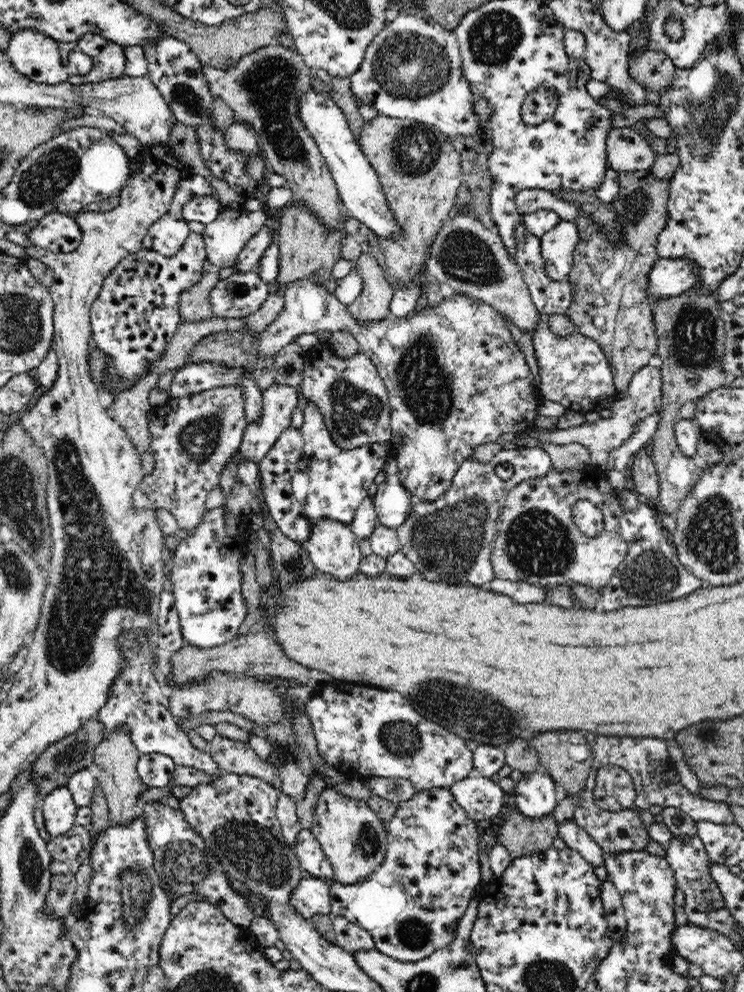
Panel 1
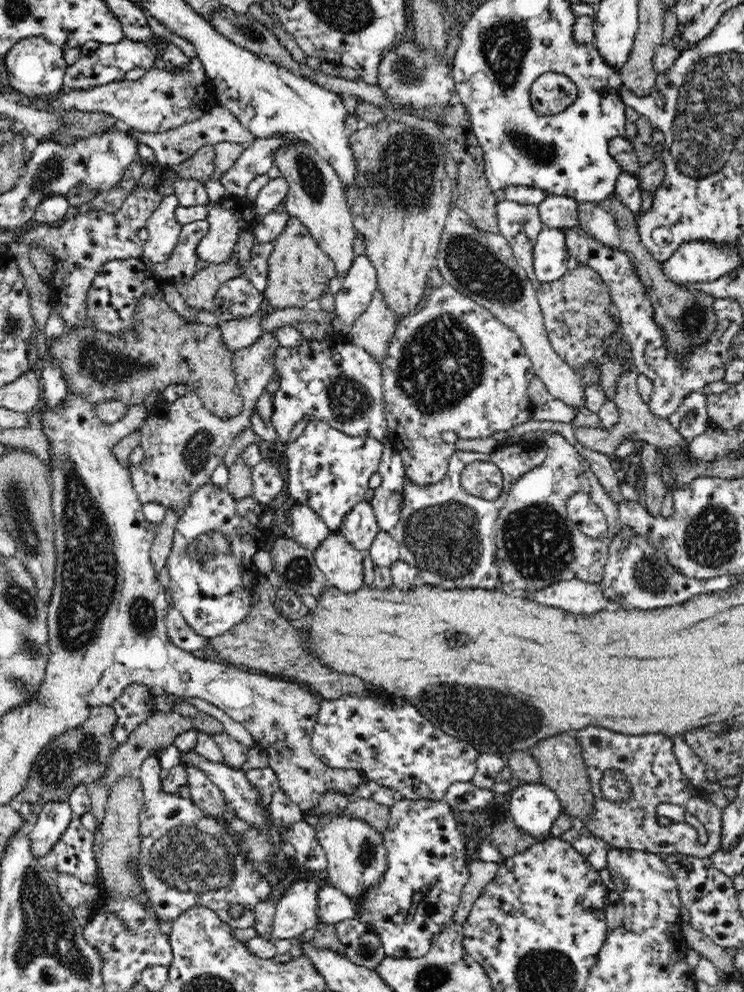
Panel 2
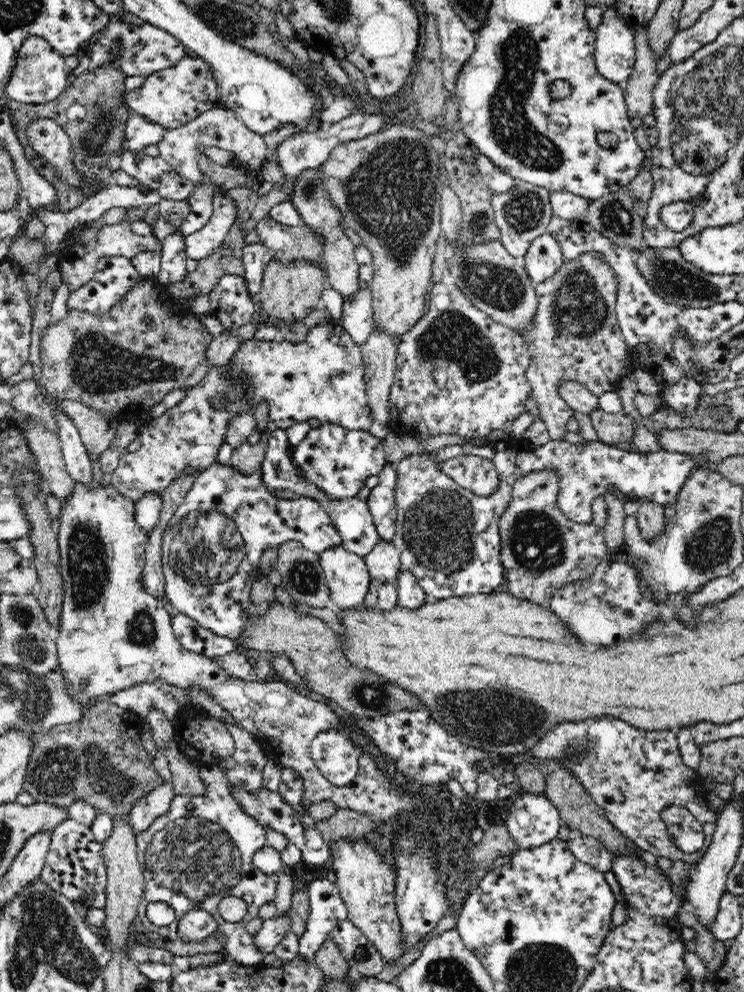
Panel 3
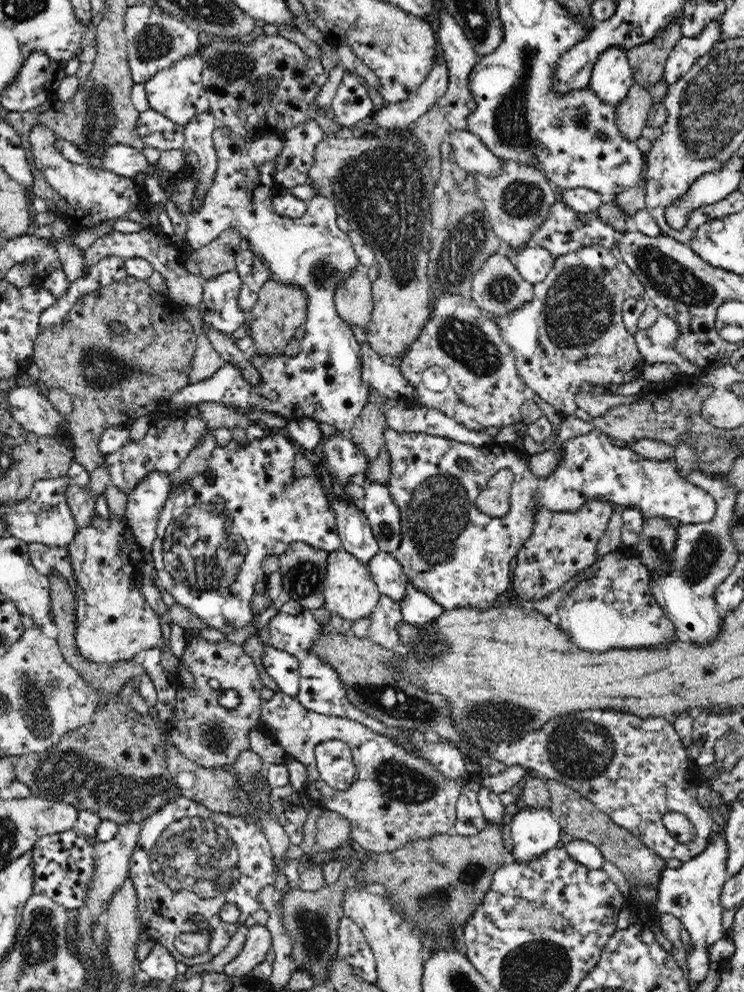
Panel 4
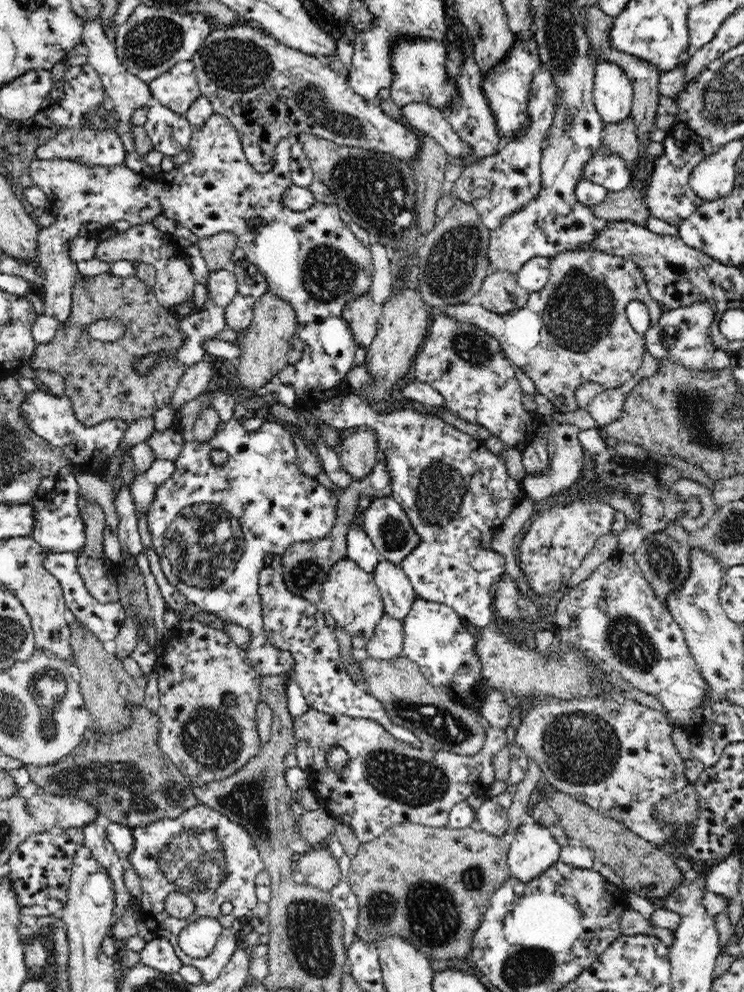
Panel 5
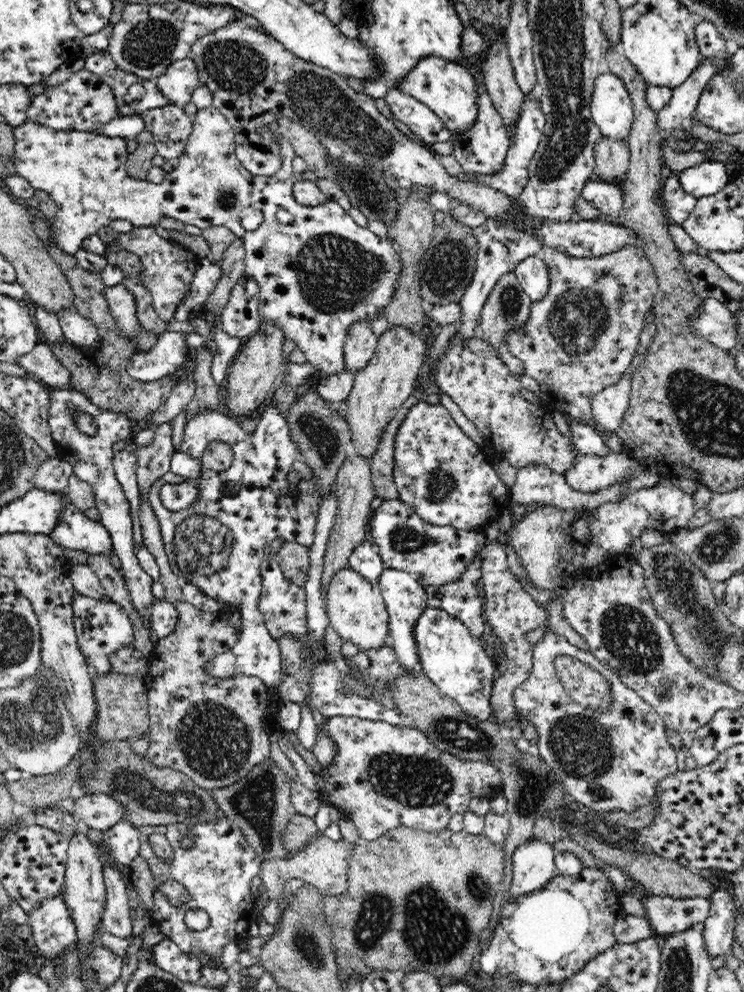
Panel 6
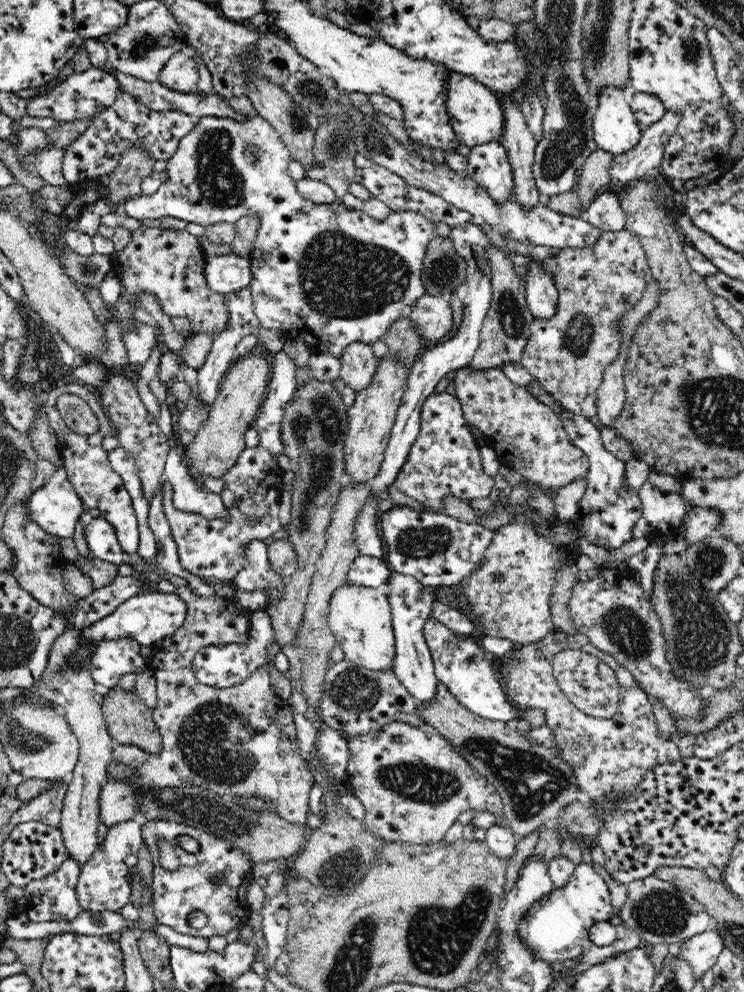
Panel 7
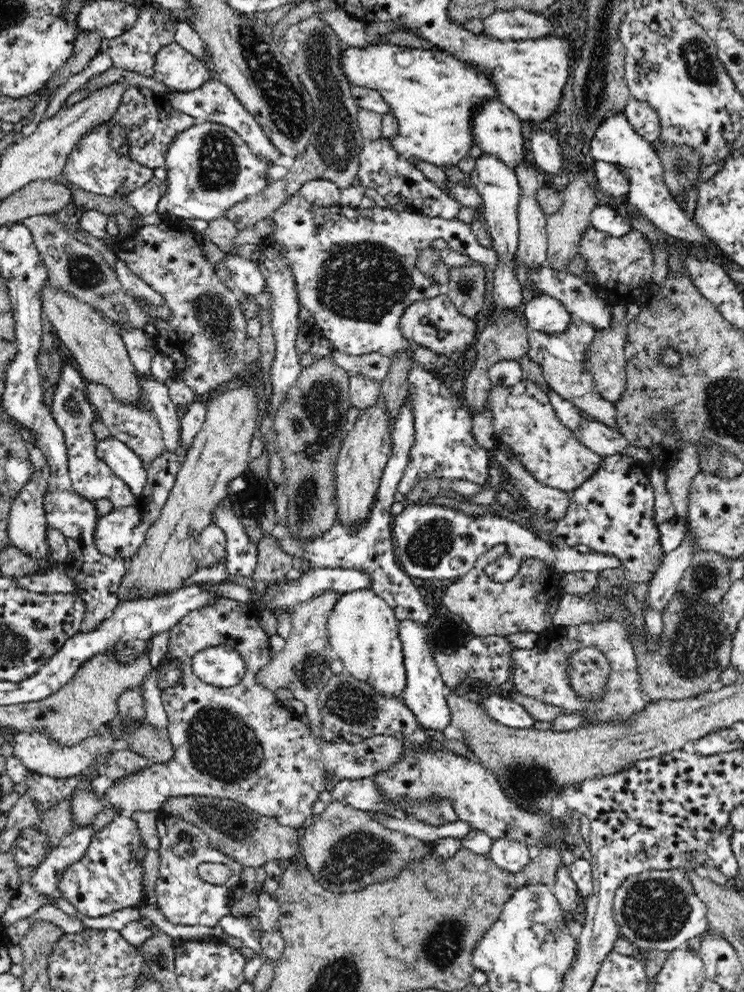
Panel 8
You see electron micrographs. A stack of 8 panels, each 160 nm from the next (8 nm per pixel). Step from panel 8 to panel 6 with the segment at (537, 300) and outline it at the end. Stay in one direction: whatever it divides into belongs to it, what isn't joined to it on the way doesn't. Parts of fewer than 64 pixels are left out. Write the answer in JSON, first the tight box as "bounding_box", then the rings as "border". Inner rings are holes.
{"bounding_box":[515,255,549,302],"border":[[[541,255],[523,259],[515,267],[515,276],[532,302],[542,300],[549,289],[549,271]]]}

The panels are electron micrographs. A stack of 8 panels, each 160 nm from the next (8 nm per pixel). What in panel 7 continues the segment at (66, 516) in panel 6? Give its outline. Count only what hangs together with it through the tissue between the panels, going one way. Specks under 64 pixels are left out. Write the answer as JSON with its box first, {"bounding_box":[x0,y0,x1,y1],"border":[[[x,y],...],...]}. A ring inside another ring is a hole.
{"bounding_box":[84,517,145,565],"border":[[[96,517],[84,527],[84,538],[89,546],[91,554],[106,562],[120,564],[144,565],[145,560],[134,552],[128,554],[119,545],[114,527],[105,519]]]}

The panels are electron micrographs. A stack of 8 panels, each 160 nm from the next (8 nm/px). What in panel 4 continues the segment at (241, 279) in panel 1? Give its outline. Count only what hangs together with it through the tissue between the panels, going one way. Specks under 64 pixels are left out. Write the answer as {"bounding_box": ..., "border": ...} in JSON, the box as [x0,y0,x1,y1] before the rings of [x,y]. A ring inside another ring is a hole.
{"bounding_box":[199,271,248,335],"border":[[[237,271],[224,272],[204,283],[199,313],[214,329],[232,335],[246,324],[248,314],[238,305],[242,286]]]}

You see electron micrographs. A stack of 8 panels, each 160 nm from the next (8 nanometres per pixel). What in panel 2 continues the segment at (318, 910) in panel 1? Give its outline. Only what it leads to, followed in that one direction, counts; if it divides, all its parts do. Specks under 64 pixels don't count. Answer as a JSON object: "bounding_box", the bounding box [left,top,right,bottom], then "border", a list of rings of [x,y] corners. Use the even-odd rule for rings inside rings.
{"bounding_box":[270,881,318,940],"border":[[[297,881],[283,894],[275,907],[270,938],[282,940],[304,935],[318,923],[318,890],[313,881]]]}

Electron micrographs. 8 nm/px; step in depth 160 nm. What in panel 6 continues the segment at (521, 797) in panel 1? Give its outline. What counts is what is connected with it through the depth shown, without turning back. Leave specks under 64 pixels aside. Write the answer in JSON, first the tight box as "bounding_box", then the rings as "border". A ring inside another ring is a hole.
{"bounding_box":[508,838,555,897],"border":[[[530,838],[512,855],[512,881],[508,896],[520,897],[547,885],[555,875],[554,851],[550,843]]]}

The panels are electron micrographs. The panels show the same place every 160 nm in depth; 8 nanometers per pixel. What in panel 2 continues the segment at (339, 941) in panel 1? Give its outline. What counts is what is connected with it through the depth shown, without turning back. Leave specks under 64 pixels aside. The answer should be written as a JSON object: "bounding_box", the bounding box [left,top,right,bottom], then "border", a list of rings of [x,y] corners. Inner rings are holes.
{"bounding_box":[335,919,386,969],"border":[[[348,919],[335,924],[335,931],[337,932],[337,938],[343,944],[342,949],[345,951],[345,956],[358,966],[364,966],[369,969],[376,968],[377,964],[380,964],[386,954],[383,944],[379,939],[379,936],[370,929],[370,926],[364,924],[359,919]]]}

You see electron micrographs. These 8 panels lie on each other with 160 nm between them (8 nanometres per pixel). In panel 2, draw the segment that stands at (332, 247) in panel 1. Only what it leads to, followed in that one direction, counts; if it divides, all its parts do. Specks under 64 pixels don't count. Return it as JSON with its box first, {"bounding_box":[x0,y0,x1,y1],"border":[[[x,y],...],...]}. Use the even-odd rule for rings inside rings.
{"bounding_box":[264,217,336,310],"border":[[[290,217],[288,226],[273,243],[272,255],[268,258],[268,275],[264,298],[276,310],[294,306],[303,308],[310,300],[320,298],[329,290],[329,282],[336,276],[335,265],[320,249],[309,231],[297,217]]]}

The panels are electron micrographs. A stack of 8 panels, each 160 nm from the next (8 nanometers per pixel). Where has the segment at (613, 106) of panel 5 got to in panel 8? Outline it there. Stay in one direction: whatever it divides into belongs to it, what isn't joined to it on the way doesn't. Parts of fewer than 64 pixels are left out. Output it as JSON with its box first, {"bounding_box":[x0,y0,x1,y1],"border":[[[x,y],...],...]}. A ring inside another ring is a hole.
{"bounding_box":[586,111,718,252],"border":[[[612,111],[603,120],[603,123],[594,131],[586,149],[589,159],[604,161],[618,165],[622,176],[628,182],[627,201],[624,211],[633,211],[642,214],[652,225],[656,226],[662,233],[668,234],[676,240],[697,243],[704,246],[710,252],[718,249],[711,248],[713,242],[699,228],[696,222],[686,214],[680,206],[680,201],[675,199],[666,188],[662,180],[662,161],[658,160],[657,152],[653,143],[642,138],[626,119],[623,112]]]}

